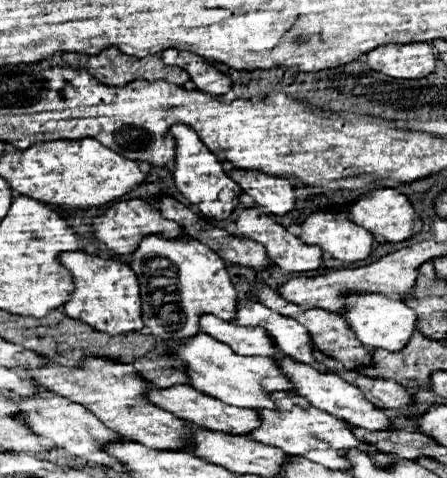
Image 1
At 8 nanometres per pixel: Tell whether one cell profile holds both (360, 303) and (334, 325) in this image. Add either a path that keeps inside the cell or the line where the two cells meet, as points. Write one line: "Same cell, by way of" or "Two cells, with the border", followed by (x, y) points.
Two cells, with the border (340, 314), (353, 330), (356, 338), (366, 348), (373, 351)

